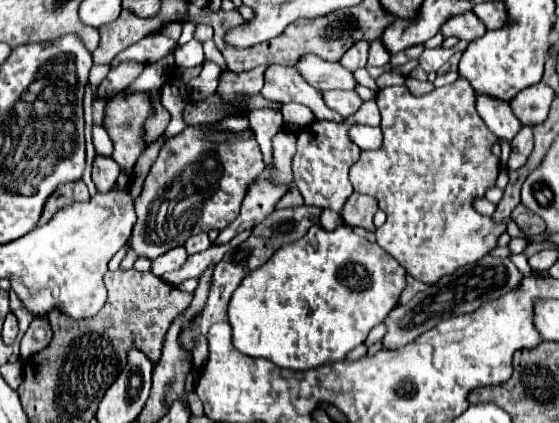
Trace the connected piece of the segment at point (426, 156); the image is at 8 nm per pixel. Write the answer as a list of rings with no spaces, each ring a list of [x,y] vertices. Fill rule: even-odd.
[[[459,78],[451,86],[435,88],[425,96],[413,96],[407,86],[391,86],[381,89],[376,99],[381,114],[383,146],[375,152],[361,152],[349,178],[355,192],[375,198],[379,208],[387,214],[385,224],[375,232],[377,244],[413,278],[435,284],[439,278],[453,274],[459,266],[483,258],[497,246],[497,236],[505,232],[505,222],[493,226],[489,216],[475,212],[471,206],[473,198],[483,196],[499,174],[499,158],[491,152],[493,144],[497,144],[497,136],[481,122],[475,110],[475,92],[465,78]]]

